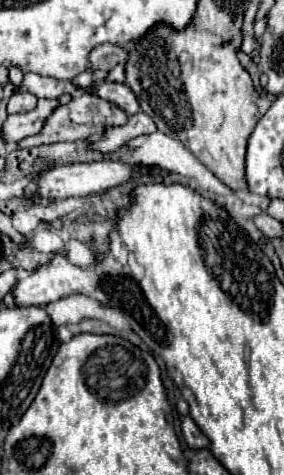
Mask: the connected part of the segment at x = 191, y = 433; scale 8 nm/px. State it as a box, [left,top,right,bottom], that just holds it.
[182,416,208,450]

